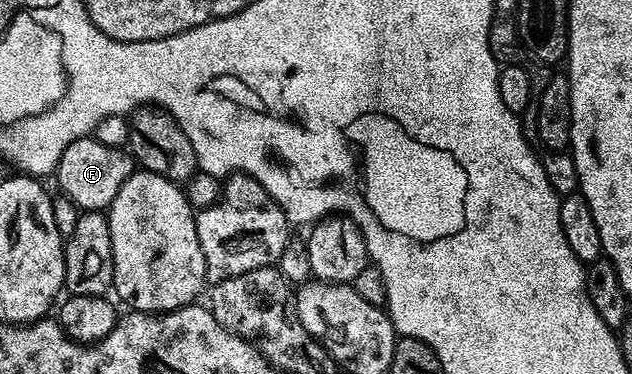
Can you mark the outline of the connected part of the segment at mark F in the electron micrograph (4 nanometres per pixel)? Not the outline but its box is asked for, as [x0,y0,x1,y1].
[54,135,133,211]

